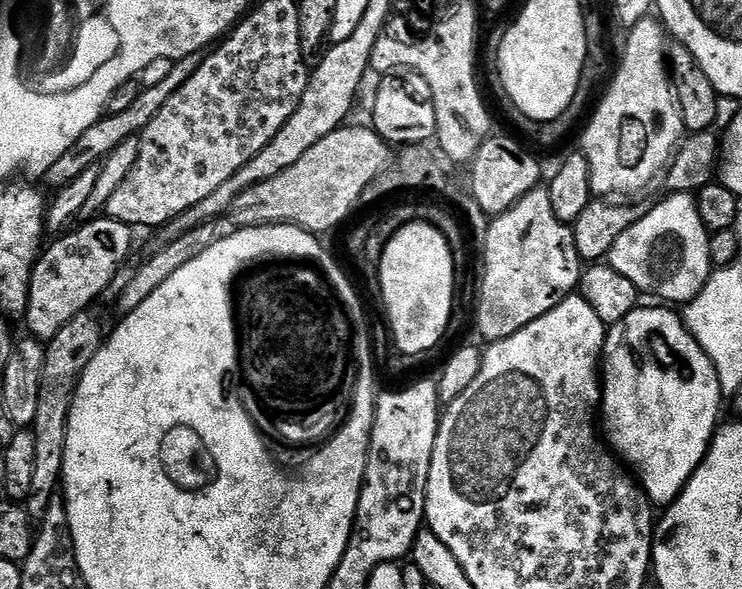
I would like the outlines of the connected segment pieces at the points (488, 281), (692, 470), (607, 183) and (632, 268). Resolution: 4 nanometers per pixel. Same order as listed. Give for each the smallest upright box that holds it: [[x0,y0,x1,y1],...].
[[476,186,582,341],[602,306,722,506],[582,18,686,198],[606,192,714,306]]

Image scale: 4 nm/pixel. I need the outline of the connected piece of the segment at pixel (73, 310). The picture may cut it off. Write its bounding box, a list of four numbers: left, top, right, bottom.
[22,218,133,342]

